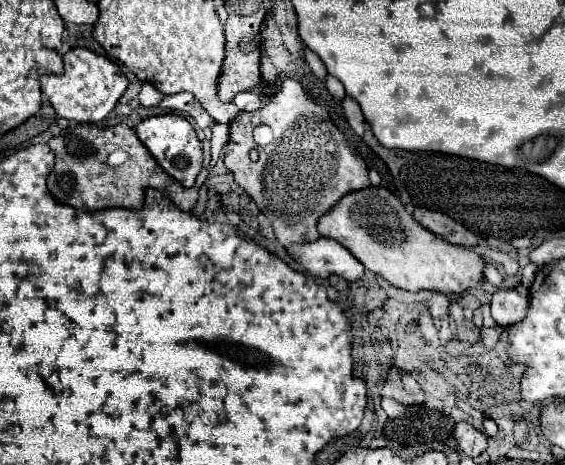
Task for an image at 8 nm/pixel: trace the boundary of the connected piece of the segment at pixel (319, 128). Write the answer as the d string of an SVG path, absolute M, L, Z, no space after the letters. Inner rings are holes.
M286 79L263 109L239 113L231 123L225 165L235 175L235 183L271 221L275 237L283 247L319 239L317 221L347 193L369 187L365 161L349 151L345 137L333 125L329 113L317 105L295 79ZM257 123L269 125L275 133L275 139L267 147L257 147L253 141L253 127L257 127ZM251 149L259 151L257 163L249 159Z

